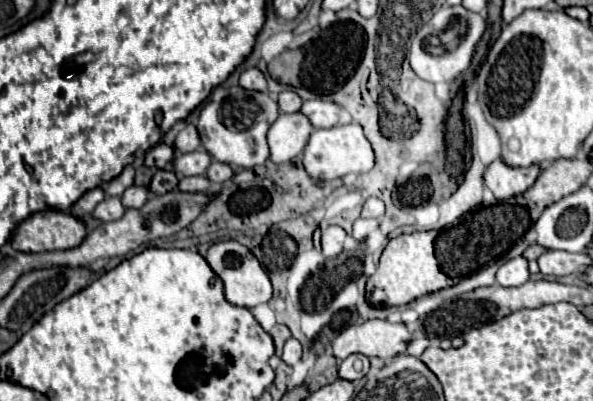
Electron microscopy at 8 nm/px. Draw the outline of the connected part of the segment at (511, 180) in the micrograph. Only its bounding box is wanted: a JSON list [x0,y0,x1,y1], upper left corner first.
[484,159,540,201]

